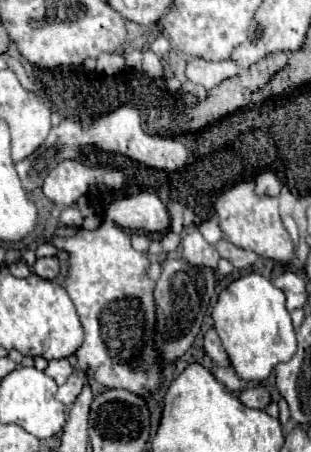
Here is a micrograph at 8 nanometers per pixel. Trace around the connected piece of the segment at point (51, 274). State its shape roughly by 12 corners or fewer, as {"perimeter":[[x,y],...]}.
{"perimeter":[[38,258],[32,272],[52,280],[60,272],[56,258]]}

